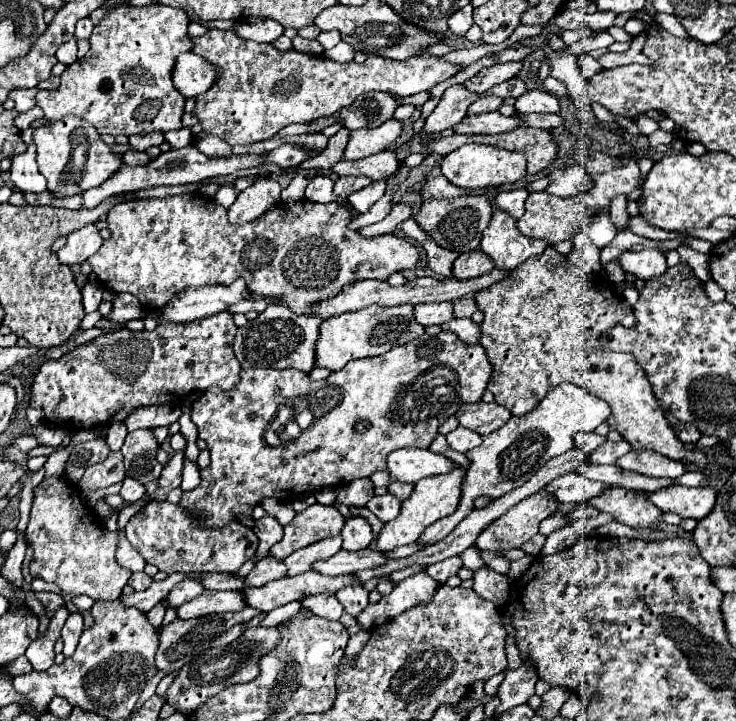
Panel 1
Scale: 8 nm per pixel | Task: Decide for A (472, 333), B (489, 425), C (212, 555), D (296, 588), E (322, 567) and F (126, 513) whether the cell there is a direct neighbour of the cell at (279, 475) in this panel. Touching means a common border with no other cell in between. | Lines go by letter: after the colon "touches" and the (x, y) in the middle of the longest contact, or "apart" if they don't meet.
A: touches (459, 337)
B: touches (465, 403)
C: touches (214, 526)
D: apart
E: apart
F: apart

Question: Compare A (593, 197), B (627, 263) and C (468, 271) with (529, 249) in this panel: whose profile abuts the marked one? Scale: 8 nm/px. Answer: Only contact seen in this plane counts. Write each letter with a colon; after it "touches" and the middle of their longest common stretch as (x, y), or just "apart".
A: touches (529, 236)
B: apart
C: touches (487, 256)

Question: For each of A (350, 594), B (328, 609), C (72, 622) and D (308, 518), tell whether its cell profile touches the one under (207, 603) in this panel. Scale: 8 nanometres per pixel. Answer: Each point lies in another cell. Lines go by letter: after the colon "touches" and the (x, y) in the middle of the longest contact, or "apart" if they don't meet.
A: apart
B: apart
C: apart
D: apart

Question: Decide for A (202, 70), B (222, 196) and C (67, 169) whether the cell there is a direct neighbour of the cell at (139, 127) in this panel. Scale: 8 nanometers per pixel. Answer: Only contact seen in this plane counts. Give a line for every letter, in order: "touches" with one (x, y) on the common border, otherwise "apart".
A: touches (172, 74)
B: apart
C: touches (78, 117)

